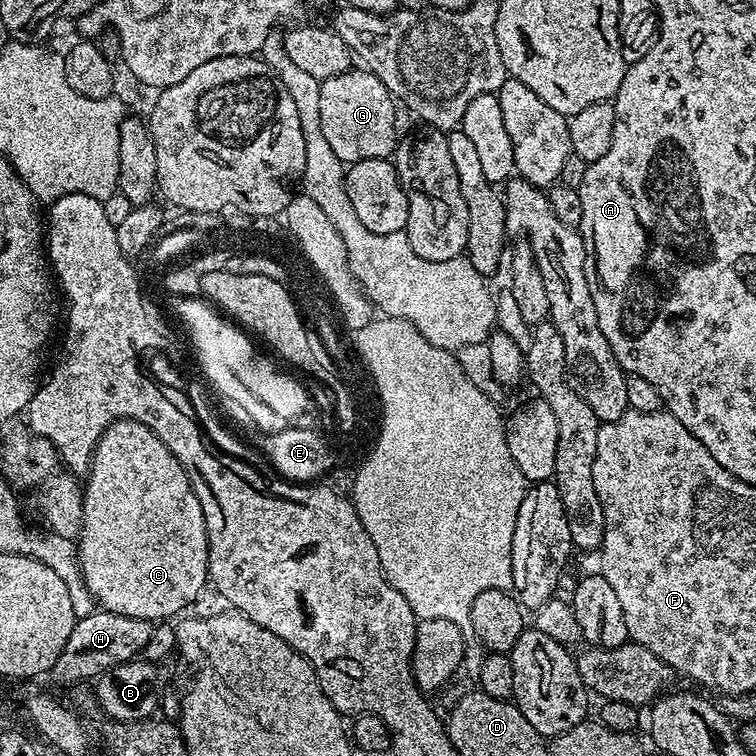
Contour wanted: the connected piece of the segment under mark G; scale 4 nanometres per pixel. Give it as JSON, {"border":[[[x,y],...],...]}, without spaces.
{"border":[[[349,70],[320,81],[320,97],[318,98],[318,114],[322,118],[322,134],[326,134],[326,142],[330,142],[330,150],[338,154],[345,165],[357,164],[363,160],[382,160],[395,153],[398,143],[396,132],[397,101],[392,93],[386,90],[383,82],[367,70]]]}

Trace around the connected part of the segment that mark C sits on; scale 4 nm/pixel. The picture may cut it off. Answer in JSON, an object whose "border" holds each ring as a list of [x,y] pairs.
{"border":[[[116,418],[113,419],[111,426],[106,429],[100,435],[100,440],[96,443],[96,449],[94,450],[94,454],[92,455],[92,462],[88,465],[88,470],[86,473],[86,479],[83,481],[82,484],[82,491],[84,494],[84,513],[82,514],[82,526],[80,527],[80,535],[78,537],[78,547],[79,547],[79,559],[80,559],[80,568],[81,568],[81,576],[85,580],[86,586],[89,588],[89,593],[92,595],[92,599],[95,601],[97,605],[105,612],[113,612],[114,614],[120,615],[128,615],[130,618],[138,618],[140,620],[150,620],[153,622],[164,622],[167,621],[169,618],[174,618],[170,616],[179,617],[181,613],[180,611],[183,610],[187,604],[192,604],[195,602],[196,599],[200,596],[200,591],[203,590],[204,584],[205,588],[206,585],[209,583],[208,578],[208,535],[206,534],[206,518],[202,514],[202,506],[198,502],[198,494],[194,494],[194,490],[190,486],[190,478],[186,474],[186,470],[182,466],[182,462],[178,462],[178,458],[174,458],[172,456],[172,451],[164,445],[160,439],[155,436],[151,430],[149,430],[146,425],[142,422],[138,422],[137,420],[130,420],[127,418]]]}

